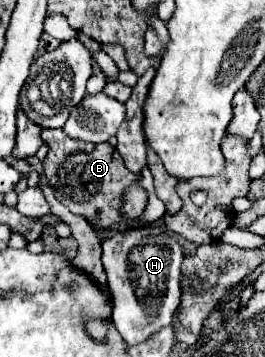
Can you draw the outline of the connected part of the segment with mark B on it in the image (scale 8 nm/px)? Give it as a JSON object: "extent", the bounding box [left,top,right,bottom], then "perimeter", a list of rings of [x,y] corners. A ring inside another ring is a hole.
{"extent":[43,130,141,228],"perimeter":[[[49,130],[49,134],[43,138],[43,144],[49,146],[43,160],[43,176],[47,178],[47,184],[53,188],[53,194],[61,204],[65,204],[73,214],[93,220],[101,228],[111,228],[115,224],[127,222],[119,216],[123,192],[129,184],[135,184],[137,180],[141,182],[141,178],[127,170],[123,158],[109,142],[91,144],[69,140],[63,130]],[[73,156],[79,156],[79,160],[71,160]]]}

